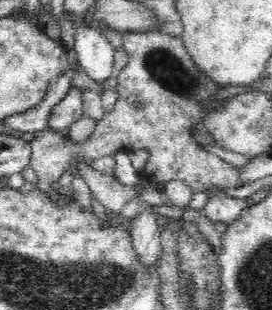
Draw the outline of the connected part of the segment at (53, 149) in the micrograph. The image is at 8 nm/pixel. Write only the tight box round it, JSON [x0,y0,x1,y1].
[29,30,240,193]

